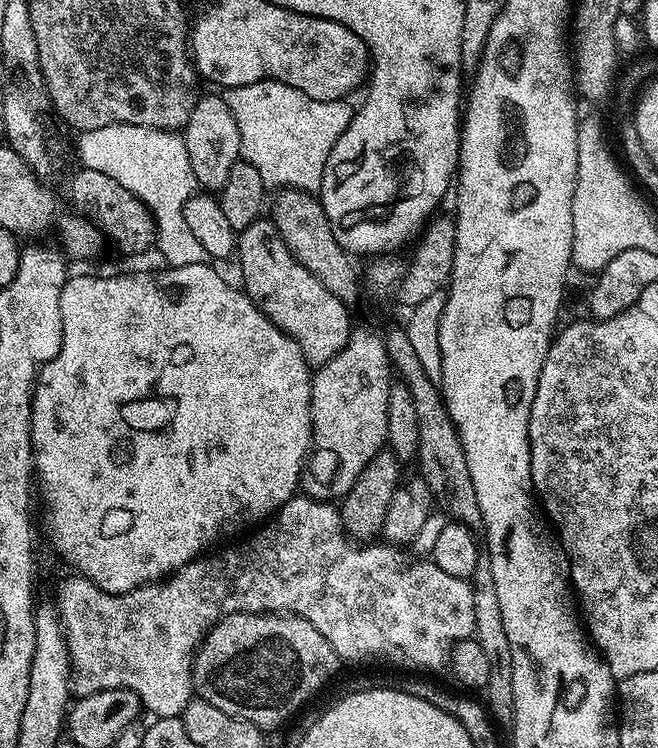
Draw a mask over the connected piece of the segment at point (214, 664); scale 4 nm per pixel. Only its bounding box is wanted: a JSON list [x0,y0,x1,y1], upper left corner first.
[194,612,342,730]

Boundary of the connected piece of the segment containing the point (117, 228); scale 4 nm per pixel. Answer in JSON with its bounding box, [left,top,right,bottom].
[72,167,156,252]

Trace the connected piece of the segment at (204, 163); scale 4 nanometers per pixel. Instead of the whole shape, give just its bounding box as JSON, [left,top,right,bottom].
[182,95,241,194]

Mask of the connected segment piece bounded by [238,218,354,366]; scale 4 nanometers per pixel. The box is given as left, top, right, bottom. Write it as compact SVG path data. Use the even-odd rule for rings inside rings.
M261 218L238 236L238 257L240 256L240 276L244 279L242 291L302 350L309 365L319 366L330 362L345 346L354 327L348 317L349 305L344 304L286 246L286 242L276 233L271 219Z

